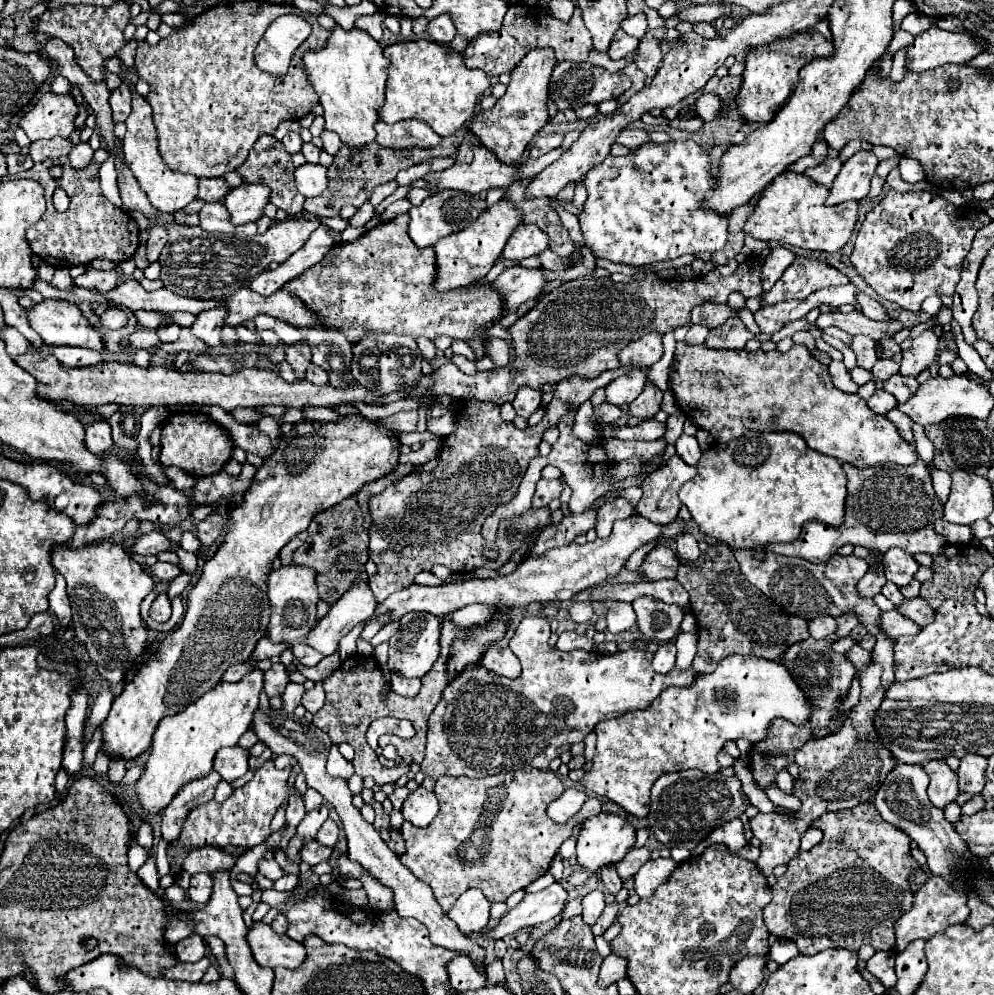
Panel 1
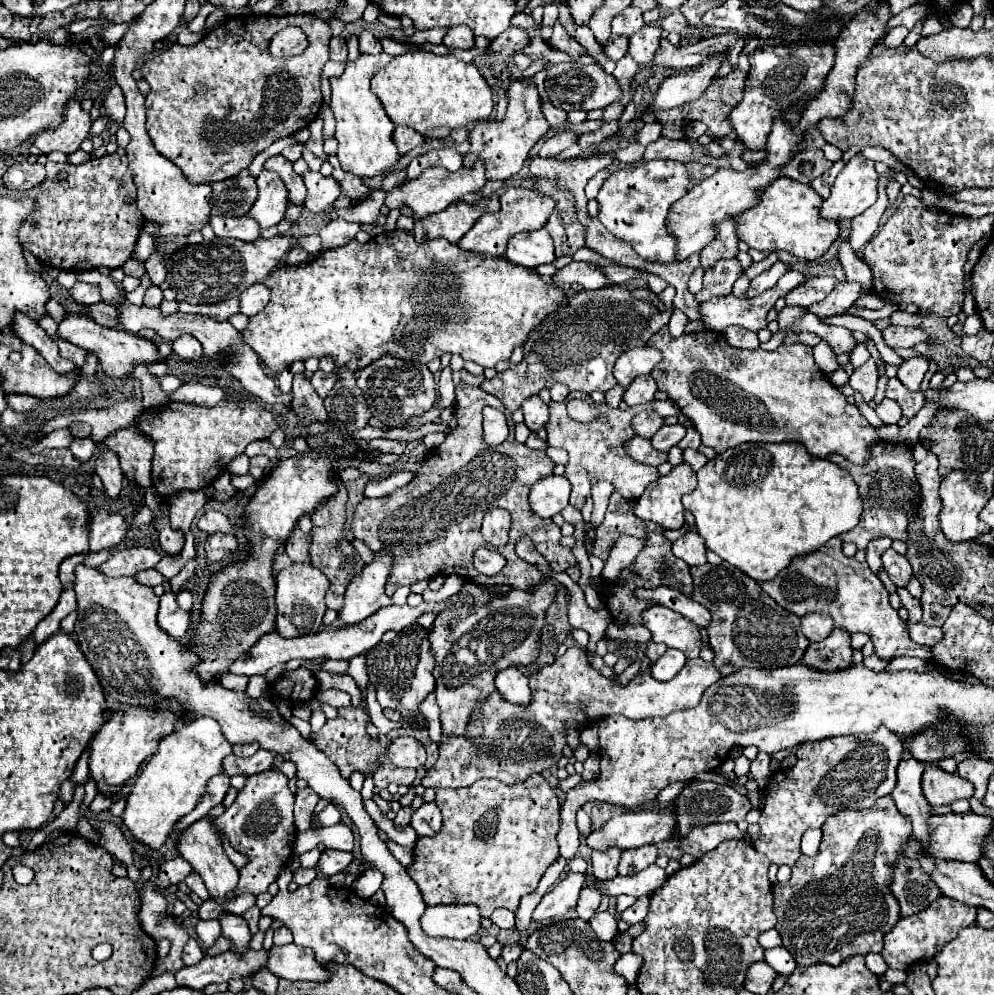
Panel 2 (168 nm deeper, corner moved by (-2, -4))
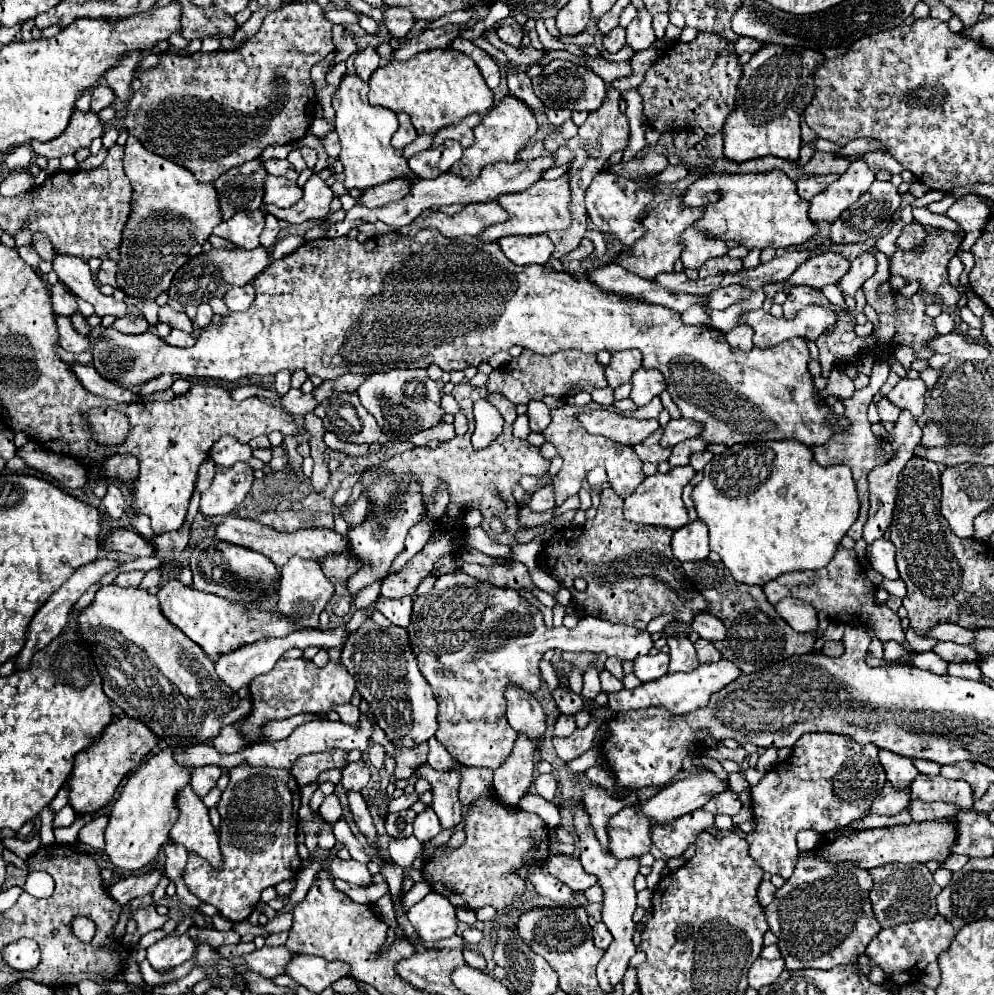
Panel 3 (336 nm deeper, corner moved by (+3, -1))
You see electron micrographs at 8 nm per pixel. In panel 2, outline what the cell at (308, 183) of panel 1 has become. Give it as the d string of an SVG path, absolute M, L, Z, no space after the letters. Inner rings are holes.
M307 171L303 175L303 181L305 181L305 187L307 187L305 207L313 213L325 211L341 195L341 187L333 177L323 177L321 173Z

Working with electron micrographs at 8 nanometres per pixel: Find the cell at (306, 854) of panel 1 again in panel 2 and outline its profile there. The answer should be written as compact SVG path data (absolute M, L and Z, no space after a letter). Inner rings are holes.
M325 849L321 853L321 859L319 859L319 871L327 877L335 875L335 873L341 873L349 867L349 863L353 861L353 855L351 853L345 853L345 851L337 851L337 849Z

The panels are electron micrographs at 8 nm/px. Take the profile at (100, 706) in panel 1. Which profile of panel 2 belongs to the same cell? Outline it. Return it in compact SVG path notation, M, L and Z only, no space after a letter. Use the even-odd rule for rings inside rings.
M89 749L81 755L81 759L77 761L77 767L75 767L75 771L73 771L73 775L71 775L71 781L75 783L75 785L85 785L87 783L87 779L89 779L89 769L87 769L87 757L89 757Z

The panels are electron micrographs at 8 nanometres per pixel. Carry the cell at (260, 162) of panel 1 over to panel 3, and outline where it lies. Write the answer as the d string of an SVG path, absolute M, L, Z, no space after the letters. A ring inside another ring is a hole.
M266 160L264 162L264 168L272 176L284 176L284 178L288 178L292 182L298 180L298 172L290 166L288 160Z

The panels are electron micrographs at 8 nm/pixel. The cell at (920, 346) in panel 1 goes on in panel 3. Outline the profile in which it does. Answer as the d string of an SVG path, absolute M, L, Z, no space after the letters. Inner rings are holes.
M902 378L888 394L888 400L894 402L902 410L910 410L914 416L920 416L924 410L924 394L926 394L926 384L916 378Z

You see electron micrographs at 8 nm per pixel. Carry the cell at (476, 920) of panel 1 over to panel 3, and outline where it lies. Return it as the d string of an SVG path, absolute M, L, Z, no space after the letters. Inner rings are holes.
M430 892L408 910L408 920L424 942L450 938L458 930L456 908L438 892Z

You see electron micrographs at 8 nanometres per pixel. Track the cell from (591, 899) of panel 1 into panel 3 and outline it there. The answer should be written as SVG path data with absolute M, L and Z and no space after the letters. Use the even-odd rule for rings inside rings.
M598 922L598 924L594 926L594 944L596 944L598 948L606 950L606 948L610 946L610 942L612 942L612 934L608 932L608 926L602 924L602 922Z

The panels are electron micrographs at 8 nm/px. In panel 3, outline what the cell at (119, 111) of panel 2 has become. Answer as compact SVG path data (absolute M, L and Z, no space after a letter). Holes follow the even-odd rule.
M96 86L94 90L92 90L92 112L100 112L102 108L108 108L108 106L112 106L114 104L114 100L116 100L116 96L114 96L114 92L112 92L112 88L108 88L108 86Z

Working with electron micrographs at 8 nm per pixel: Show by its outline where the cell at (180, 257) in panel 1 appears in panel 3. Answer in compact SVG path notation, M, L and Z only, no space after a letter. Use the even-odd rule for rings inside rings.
M258 246L254 250L246 248L212 248L210 252L202 252L200 256L194 256L176 272L172 278L168 296L178 300L180 304L202 304L212 298L224 298L224 292L228 292L234 286L244 286L252 282L266 266L270 264L270 250L264 246Z

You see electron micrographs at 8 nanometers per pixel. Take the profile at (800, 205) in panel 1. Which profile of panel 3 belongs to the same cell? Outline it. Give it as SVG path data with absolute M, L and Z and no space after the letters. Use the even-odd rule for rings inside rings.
M772 170L762 174L706 174L700 176L686 192L686 206L706 206L704 216L694 224L702 232L716 236L720 240L738 240L746 248L788 248L802 246L816 238L818 224L808 218L810 202L800 198L796 192L796 182L792 182L784 172ZM718 190L722 198L716 204L708 204L706 194Z

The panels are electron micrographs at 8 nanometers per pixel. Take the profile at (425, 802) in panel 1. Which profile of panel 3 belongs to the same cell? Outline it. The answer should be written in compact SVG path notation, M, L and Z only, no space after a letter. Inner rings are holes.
M426 808L424 812L420 812L414 820L414 836L420 840L420 842L426 842L426 840L432 840L438 832L442 830L436 814L432 812L432 808Z

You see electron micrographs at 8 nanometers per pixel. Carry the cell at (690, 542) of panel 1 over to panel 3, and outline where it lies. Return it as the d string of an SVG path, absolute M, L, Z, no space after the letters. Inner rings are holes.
M694 520L680 530L674 530L672 552L680 562L694 562L708 558L708 528Z

